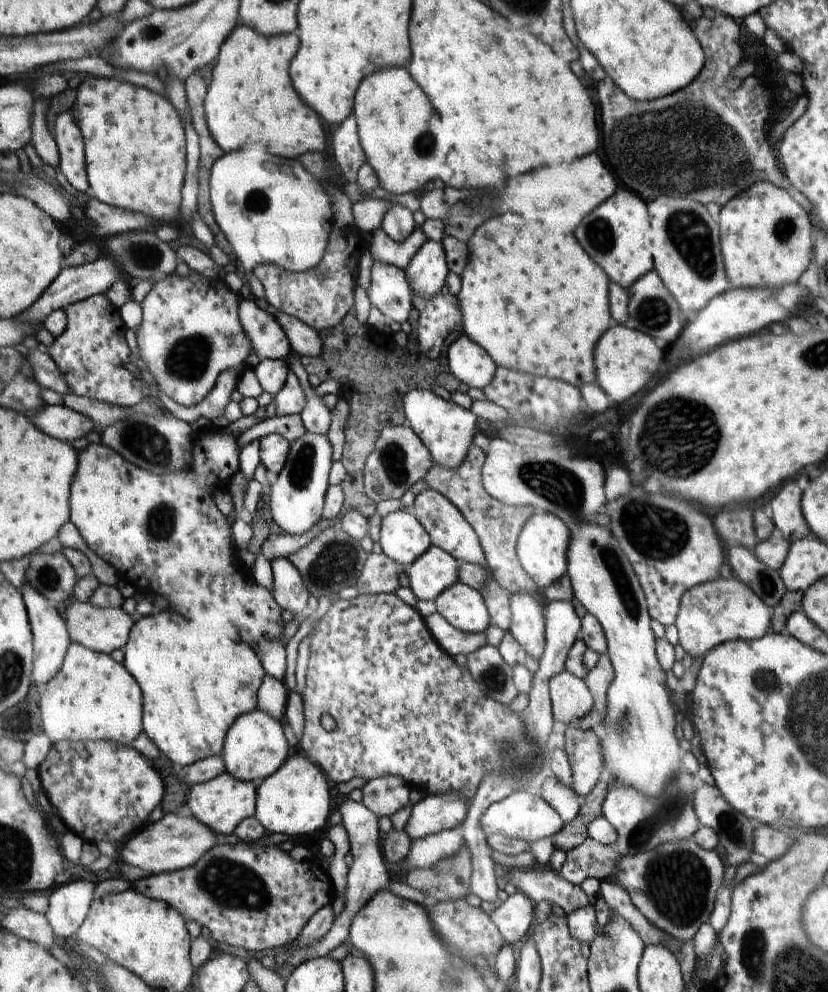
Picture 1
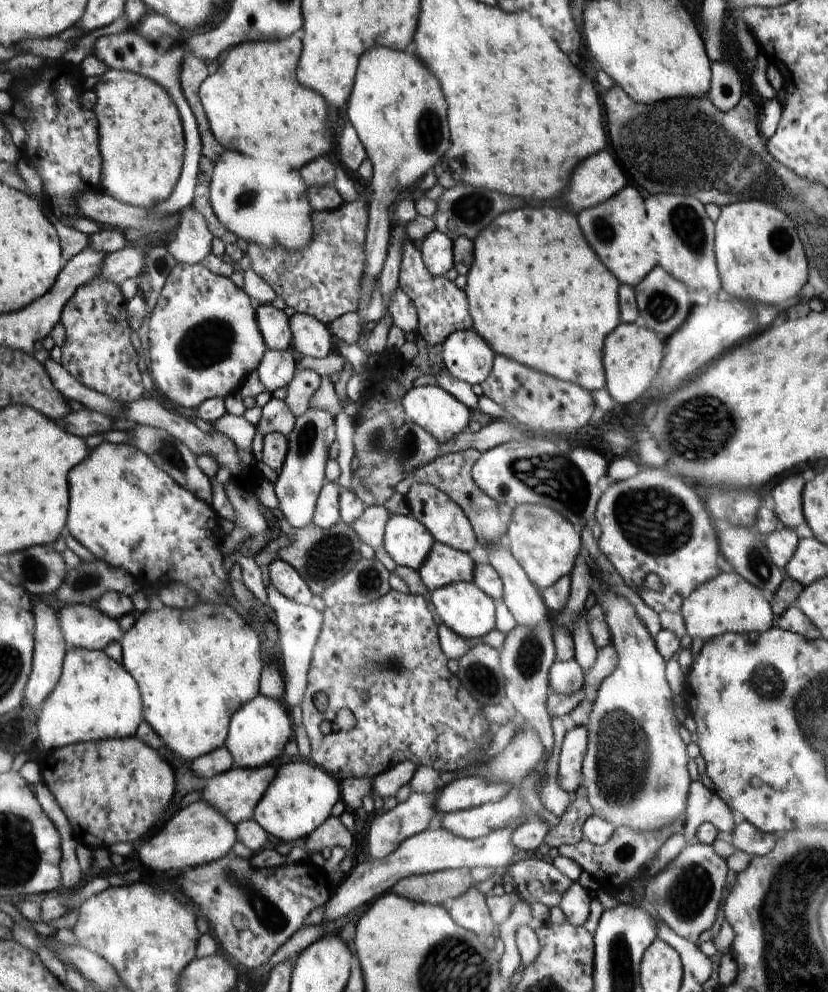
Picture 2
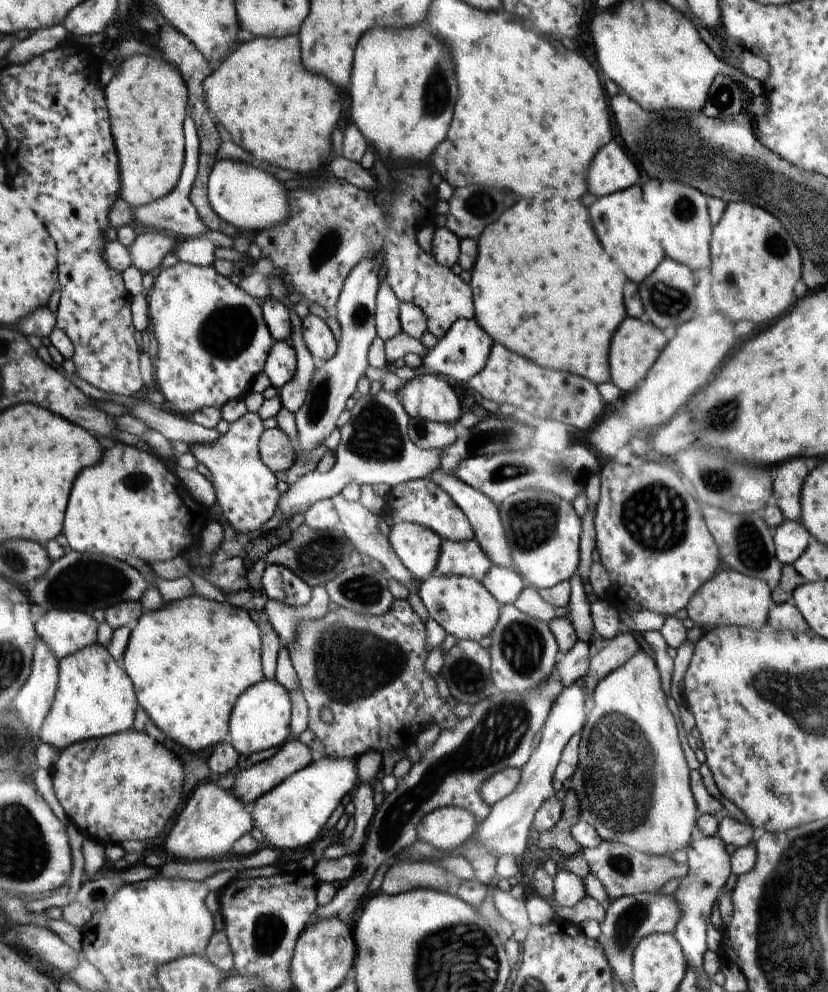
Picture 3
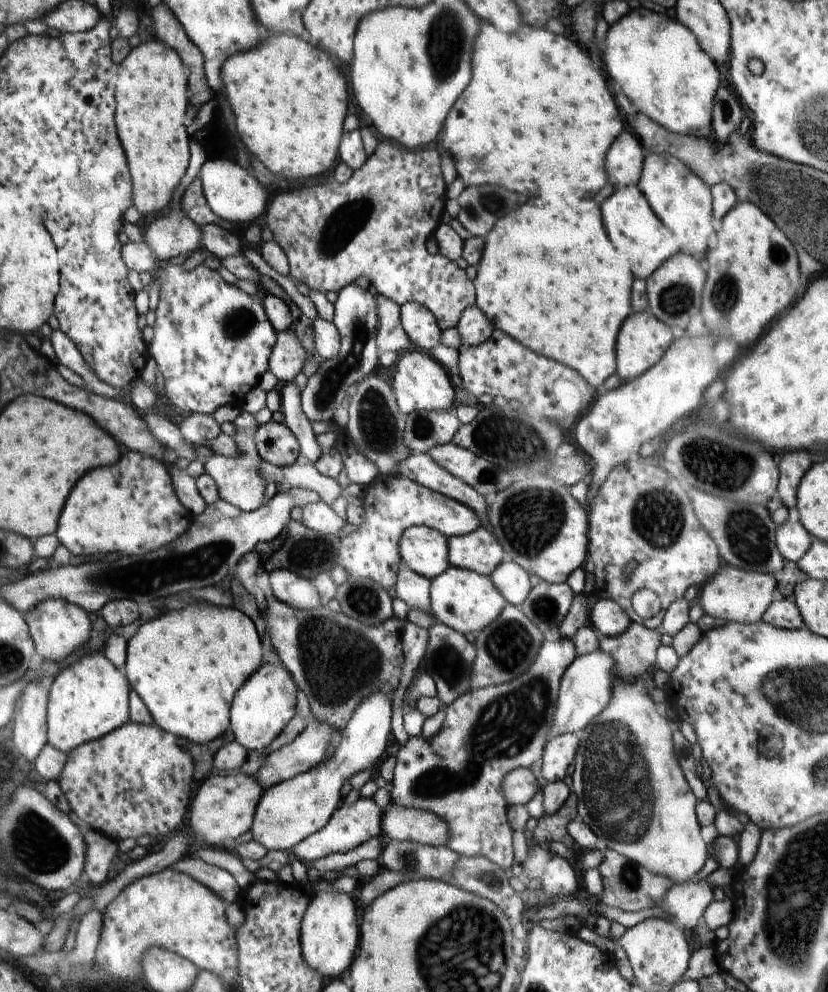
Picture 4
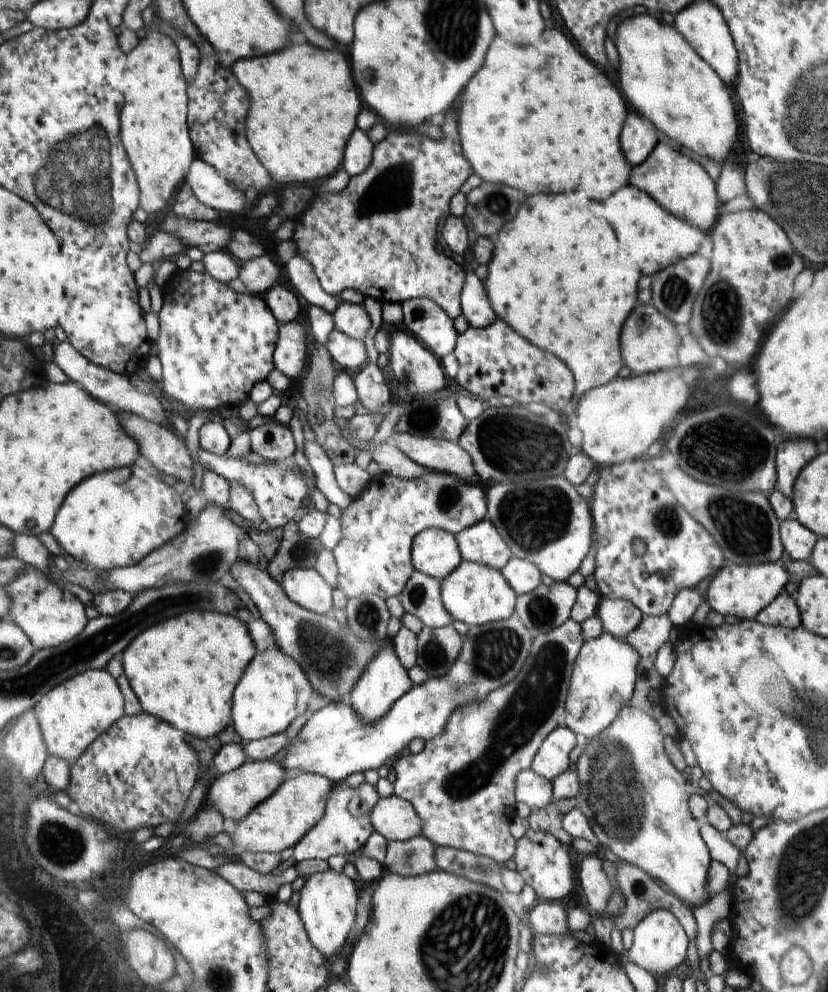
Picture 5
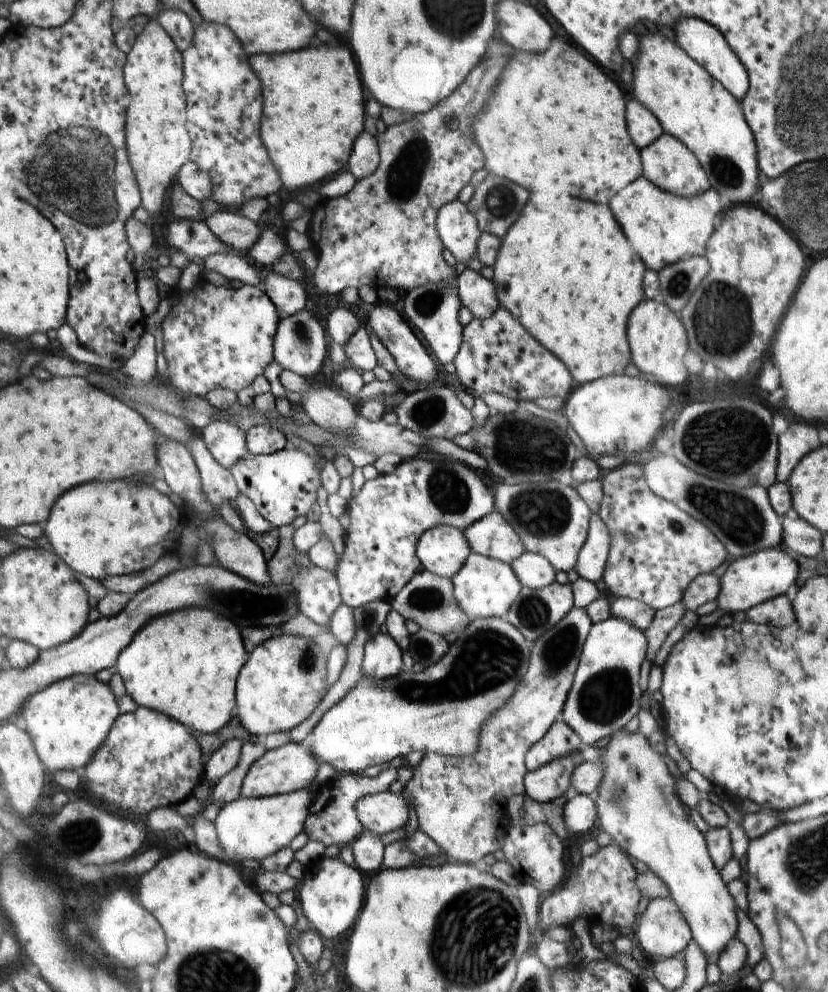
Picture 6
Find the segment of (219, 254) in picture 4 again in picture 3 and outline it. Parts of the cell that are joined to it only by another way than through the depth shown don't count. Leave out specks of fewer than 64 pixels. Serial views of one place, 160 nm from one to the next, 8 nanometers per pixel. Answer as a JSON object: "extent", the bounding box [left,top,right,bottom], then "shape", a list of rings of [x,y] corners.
{"extent":[131,114,207,237],"shape":[[[190,114],[186,116],[184,122],[184,136],[186,136],[186,162],[182,167],[182,176],[176,183],[174,190],[171,190],[166,196],[149,202],[148,204],[131,207],[133,220],[142,226],[148,226],[151,230],[172,233],[174,235],[191,237],[207,231],[207,226],[200,220],[196,208],[189,199],[189,194],[199,169],[199,136],[197,126]]]}

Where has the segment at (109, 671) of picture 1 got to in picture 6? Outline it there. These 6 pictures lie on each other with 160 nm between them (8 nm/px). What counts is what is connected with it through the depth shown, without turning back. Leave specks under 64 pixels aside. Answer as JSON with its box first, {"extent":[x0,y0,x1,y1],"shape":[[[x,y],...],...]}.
{"extent":[22,675,121,773],"shape":[[[70,675],[34,695],[22,715],[50,773],[88,766],[121,716],[108,683],[102,684],[94,676],[86,675]]]}

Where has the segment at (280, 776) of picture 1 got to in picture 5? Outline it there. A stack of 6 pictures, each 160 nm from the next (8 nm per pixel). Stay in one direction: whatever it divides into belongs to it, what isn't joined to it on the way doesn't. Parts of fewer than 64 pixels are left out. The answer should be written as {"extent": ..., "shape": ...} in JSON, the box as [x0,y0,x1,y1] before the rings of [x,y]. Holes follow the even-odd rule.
{"extent":[230,640,414,856],"shape":[[[382,640],[382,642],[379,654],[370,661],[358,684],[350,692],[350,704],[357,712],[357,718],[365,725],[380,723],[389,714],[393,704],[414,685],[409,672],[398,661],[392,642],[388,640]],[[300,773],[285,778],[280,788],[264,803],[253,808],[249,816],[230,833],[235,843],[230,853],[233,856],[240,856],[242,851],[280,853],[289,846],[294,848],[324,816],[326,799],[332,790],[328,779],[316,773]]]}

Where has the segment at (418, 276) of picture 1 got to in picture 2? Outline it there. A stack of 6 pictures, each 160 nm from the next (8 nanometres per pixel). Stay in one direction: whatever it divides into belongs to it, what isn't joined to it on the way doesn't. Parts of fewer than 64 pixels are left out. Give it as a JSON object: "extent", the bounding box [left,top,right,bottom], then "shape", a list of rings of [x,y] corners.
{"extent":[421,230,454,277],"shape":[[[434,230],[423,240],[421,255],[426,268],[435,277],[446,277],[454,262],[453,241],[449,236]]]}

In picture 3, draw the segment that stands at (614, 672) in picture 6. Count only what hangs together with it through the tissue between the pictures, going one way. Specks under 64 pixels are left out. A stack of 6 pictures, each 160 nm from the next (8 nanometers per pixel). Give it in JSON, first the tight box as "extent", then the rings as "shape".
{"extent":[477,678,587,857],"shape":[[[583,678],[576,685],[563,688],[557,696],[557,703],[553,704],[553,711],[549,712],[549,719],[545,720],[542,738],[536,750],[530,755],[529,762],[521,768],[521,782],[516,790],[504,799],[491,806],[489,815],[481,822],[477,832],[477,842],[480,847],[493,851],[498,857],[504,854],[520,856],[531,843],[530,829],[536,811],[557,795],[553,787],[553,776],[562,756],[564,747],[573,734],[579,733],[587,719],[585,711],[585,694],[583,693]]]}

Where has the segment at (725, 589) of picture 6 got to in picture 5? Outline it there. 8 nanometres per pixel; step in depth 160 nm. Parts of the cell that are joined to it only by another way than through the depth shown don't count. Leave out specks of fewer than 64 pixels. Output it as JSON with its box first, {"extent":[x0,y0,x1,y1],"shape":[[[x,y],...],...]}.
{"extent":[704,561,788,620],"shape":[[[780,561],[759,565],[737,565],[728,563],[710,579],[704,598],[712,610],[720,612],[728,620],[754,620],[758,614],[777,598],[788,580],[788,571]]]}

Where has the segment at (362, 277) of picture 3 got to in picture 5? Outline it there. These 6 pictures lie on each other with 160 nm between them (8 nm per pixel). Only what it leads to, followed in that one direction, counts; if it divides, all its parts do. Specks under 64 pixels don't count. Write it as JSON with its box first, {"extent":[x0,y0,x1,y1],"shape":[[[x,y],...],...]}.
{"extent":[331,301,371,341],"shape":[[[341,301],[331,315],[336,330],[346,333],[350,338],[364,341],[371,322],[363,303]]]}

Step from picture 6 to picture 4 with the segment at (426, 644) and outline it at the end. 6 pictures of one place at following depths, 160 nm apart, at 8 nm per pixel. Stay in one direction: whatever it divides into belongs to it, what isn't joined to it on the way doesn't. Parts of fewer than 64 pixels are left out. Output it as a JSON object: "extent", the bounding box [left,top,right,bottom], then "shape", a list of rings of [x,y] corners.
{"extent":[418,621,477,706],"shape":[[[436,621],[434,626],[430,627],[428,646],[426,654],[422,658],[418,668],[420,671],[426,671],[437,686],[437,696],[445,706],[452,704],[455,698],[470,692],[474,686],[471,675],[473,674],[473,664],[477,655],[475,646],[472,646],[465,635],[452,630],[449,626]]]}

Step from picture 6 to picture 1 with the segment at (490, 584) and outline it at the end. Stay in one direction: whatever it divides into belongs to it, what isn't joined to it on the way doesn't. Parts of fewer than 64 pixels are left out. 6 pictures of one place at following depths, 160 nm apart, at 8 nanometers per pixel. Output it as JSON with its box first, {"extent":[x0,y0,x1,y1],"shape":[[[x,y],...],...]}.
{"extent":[435,582,490,633],"shape":[[[461,582],[454,583],[435,604],[437,612],[458,630],[477,633],[490,626],[488,606],[481,592]]]}

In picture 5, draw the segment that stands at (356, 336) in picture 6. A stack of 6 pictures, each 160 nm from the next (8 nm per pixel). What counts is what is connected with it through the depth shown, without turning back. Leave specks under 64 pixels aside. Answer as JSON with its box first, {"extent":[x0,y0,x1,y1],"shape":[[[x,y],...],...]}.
{"extent":[327,329,368,374],"shape":[[[334,329],[330,332],[327,342],[328,352],[346,371],[355,374],[358,372],[368,359],[364,341],[350,338],[346,333]]]}

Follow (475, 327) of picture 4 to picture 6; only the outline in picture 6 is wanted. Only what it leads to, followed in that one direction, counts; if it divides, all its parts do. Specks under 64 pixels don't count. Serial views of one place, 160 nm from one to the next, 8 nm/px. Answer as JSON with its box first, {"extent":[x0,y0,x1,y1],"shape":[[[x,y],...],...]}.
{"extent":[456,269,501,320],"shape":[[[466,269],[458,275],[456,290],[459,301],[474,317],[486,320],[501,307],[491,280],[483,277],[480,272]]]}

